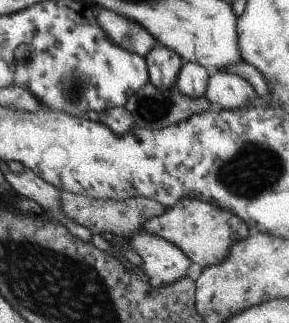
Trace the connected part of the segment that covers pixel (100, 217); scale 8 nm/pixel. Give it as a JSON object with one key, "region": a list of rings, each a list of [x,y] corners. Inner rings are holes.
{"region":[[[59,191],[61,209],[66,216],[89,230],[91,234],[110,232],[115,237],[129,237],[143,233],[142,226],[147,219],[158,217],[166,210],[159,202],[145,197],[131,197],[116,201],[115,199],[94,199],[85,194],[76,195]]]}

